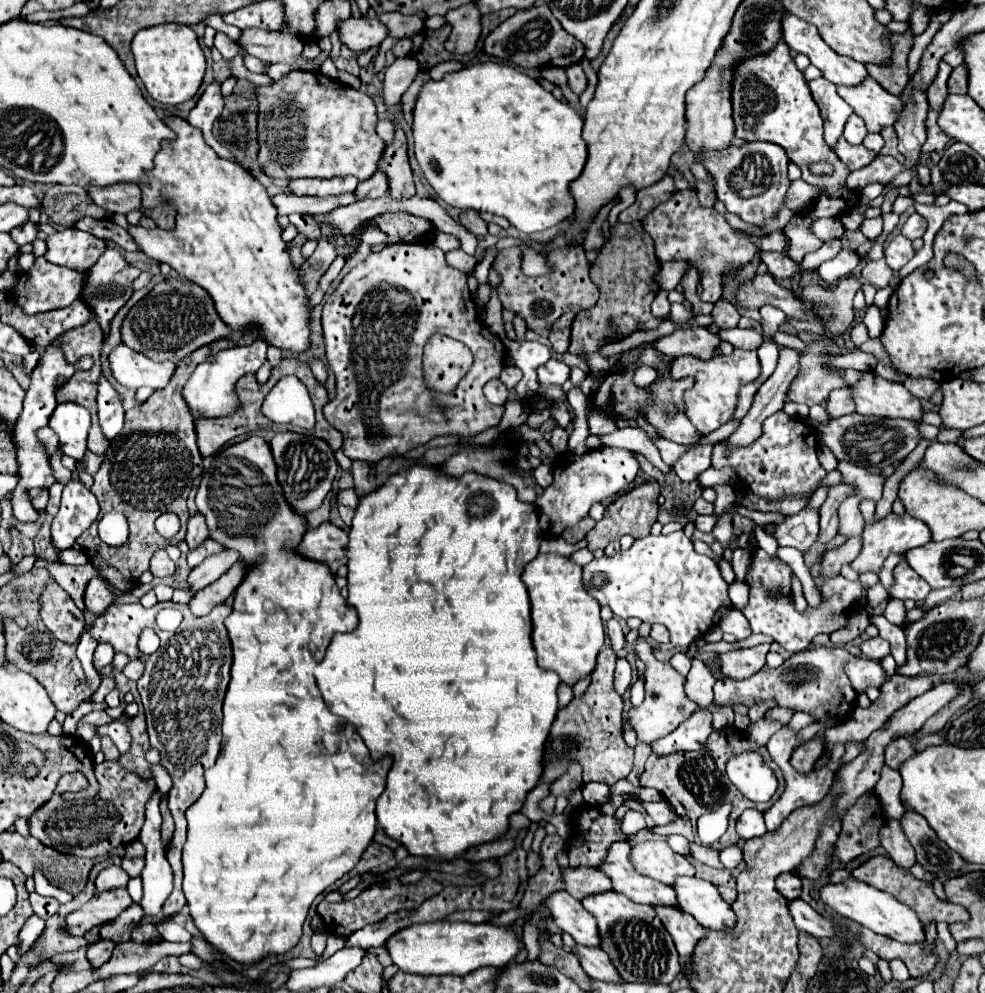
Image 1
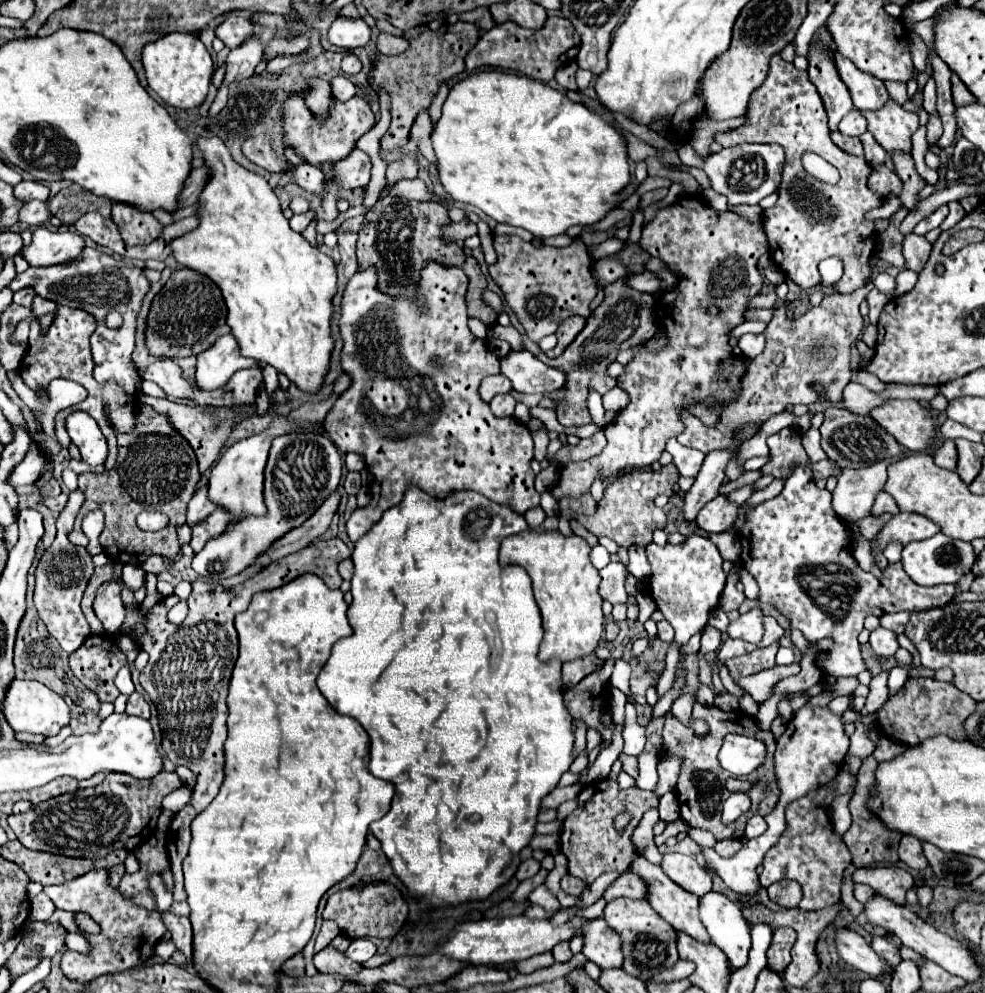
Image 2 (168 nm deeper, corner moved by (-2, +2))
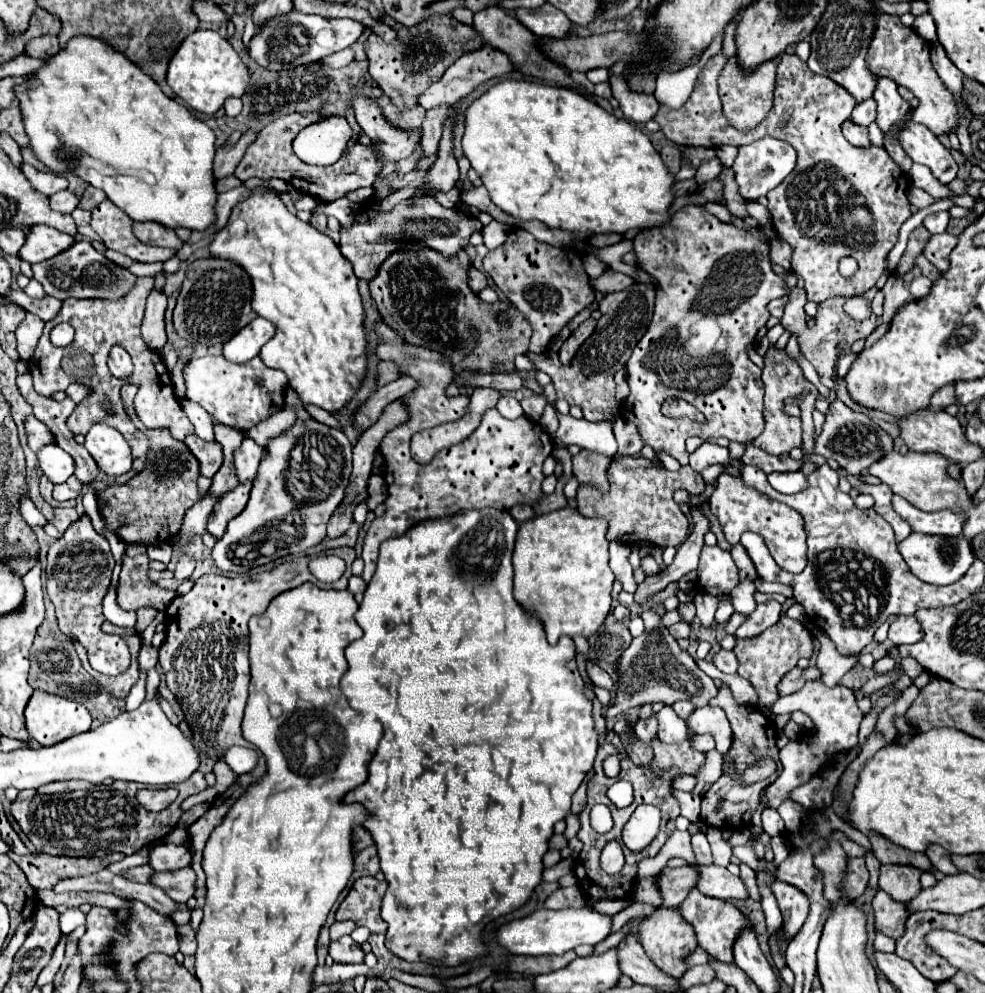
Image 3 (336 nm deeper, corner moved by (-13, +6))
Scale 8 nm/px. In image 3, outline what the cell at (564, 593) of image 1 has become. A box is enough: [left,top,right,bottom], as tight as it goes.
[512,508,614,644]

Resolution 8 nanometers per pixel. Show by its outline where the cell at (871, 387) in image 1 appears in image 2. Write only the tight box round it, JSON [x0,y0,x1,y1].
[869,400,937,452]

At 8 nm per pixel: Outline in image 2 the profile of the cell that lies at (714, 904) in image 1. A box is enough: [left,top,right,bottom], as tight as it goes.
[699,892,751,970]

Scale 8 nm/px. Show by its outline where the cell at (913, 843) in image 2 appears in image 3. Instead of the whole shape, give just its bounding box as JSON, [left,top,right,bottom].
[924,844,958,874]

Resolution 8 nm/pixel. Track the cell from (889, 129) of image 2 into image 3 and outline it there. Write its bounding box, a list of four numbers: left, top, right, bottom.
[900,120,958,184]

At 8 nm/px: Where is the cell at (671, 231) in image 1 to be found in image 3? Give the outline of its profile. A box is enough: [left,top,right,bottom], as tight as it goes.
[620,204,790,466]

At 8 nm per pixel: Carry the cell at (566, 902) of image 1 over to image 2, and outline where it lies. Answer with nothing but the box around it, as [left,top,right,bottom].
[583,918,623,970]

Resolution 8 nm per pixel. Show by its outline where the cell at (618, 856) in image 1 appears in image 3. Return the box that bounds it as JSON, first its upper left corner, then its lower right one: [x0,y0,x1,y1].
[678,888,744,962]

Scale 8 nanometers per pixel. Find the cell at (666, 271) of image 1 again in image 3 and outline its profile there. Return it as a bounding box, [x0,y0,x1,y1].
[590,270,636,292]

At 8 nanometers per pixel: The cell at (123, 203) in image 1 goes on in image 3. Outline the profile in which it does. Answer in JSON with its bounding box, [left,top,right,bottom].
[132,222,182,250]

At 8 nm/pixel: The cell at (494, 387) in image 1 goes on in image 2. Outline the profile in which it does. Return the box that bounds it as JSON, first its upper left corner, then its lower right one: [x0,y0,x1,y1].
[489,394,515,418]

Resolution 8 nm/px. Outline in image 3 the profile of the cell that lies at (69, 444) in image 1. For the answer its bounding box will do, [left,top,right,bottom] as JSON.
[84,422,132,476]

